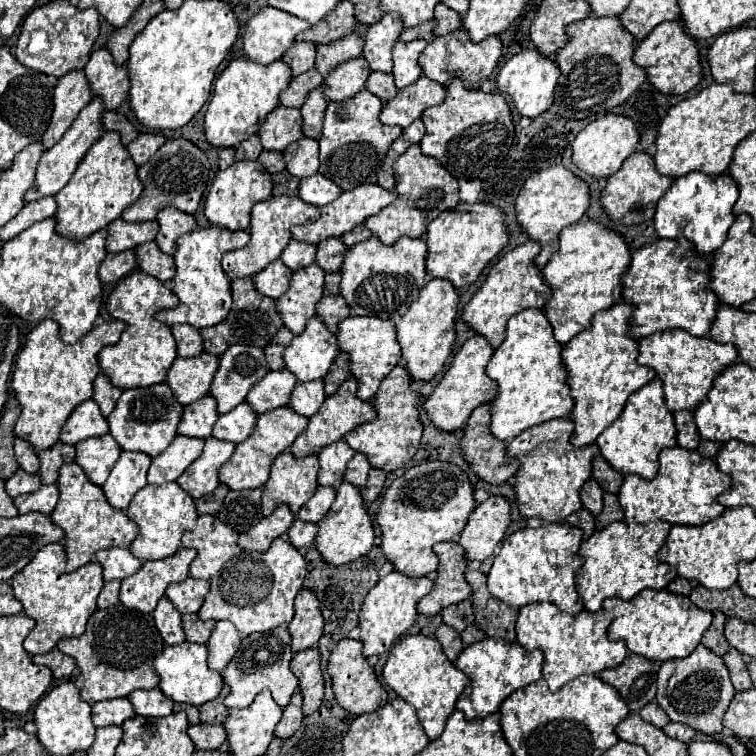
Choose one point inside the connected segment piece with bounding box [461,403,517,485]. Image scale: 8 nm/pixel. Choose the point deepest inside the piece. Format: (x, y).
(486, 455)

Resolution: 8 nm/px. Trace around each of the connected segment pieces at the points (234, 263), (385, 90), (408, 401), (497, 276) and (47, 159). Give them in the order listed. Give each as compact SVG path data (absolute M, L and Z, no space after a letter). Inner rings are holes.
M281 195L281 197L269 197L265 201L259 201L253 205L251 209L251 241L245 249L237 249L237 251L229 251L223 255L221 259L221 267L227 275L237 275L237 277L251 277L257 271L261 271L265 265L269 265L271 261L279 259L281 251L285 249L285 245L291 239L291 227L293 225L305 225L309 221L315 221L319 217L319 209L303 203L299 197L289 197L289 195Z
M371 73L367 77L365 89L371 91L373 95L377 95L383 103L393 99L393 95L397 93L397 87L393 83L393 75L389 75L389 73Z
M401 365L393 367L393 371L381 381L377 395L371 401L371 405L377 411L377 417L343 435L343 441L355 453L363 453L373 469L381 469L385 473L401 469L411 461L411 457L419 449L421 431L423 431L423 425L419 421L419 411L417 411L419 397L417 393L411 391L409 385L411 383L409 383L409 375L405 373L405 369Z
M527 241L519 247L515 247L509 253L505 253L489 271L483 285L477 289L477 293L469 299L469 302L461 311L461 319L477 333L487 339L487 343L497 349L501 345L501 339L505 337L505 323L515 313L529 309L529 307L543 307L549 299L549 287L543 283L539 267L535 267L533 259L539 251L539 243Z
M93 99L83 111L81 115L77 115L77 119L73 121L73 125L69 127L69 131L63 135L63 139L59 143L55 143L49 151L45 151L37 163L37 175L35 175L35 185L33 189L29 189L25 193L25 203L31 203L31 201L37 201L37 199L43 199L43 197L51 197L55 193L59 193L69 177L75 173L77 165L79 165L79 159L83 159L83 155L87 153L87 149L91 147L93 141L97 141L103 131L101 131L101 115L105 111L101 111L101 103L97 103L97 99Z

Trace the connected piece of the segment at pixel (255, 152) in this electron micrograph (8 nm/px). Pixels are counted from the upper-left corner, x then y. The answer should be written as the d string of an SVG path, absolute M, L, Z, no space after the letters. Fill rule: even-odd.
M251 135L249 139L245 139L245 141L241 141L241 143L237 145L239 159L257 159L261 151L263 151L263 147L261 147L257 135Z

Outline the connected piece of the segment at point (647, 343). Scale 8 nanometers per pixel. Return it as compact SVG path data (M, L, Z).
M681 329L673 331L659 331L647 337L639 339L639 355L637 363L653 369L657 377L663 381L663 393L665 393L665 405L669 411L677 409L689 409L693 411L701 399L711 389L711 383L719 371L729 367L737 359L737 351L729 345L715 343L709 337L693 337Z

